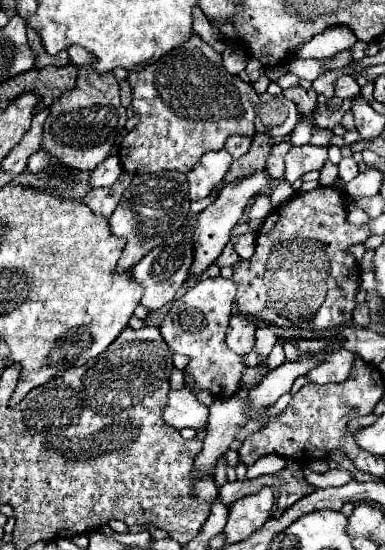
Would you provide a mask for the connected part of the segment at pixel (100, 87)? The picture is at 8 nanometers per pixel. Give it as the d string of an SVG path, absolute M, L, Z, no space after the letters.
M69 46L69 60L77 66L77 84L71 92L61 94L49 108L49 116L43 126L43 142L41 148L51 156L59 158L65 166L91 172L97 164L101 164L109 154L117 140L117 136L125 130L127 110L119 100L119 82L109 74L97 74L93 70L93 54L89 54L81 46Z

